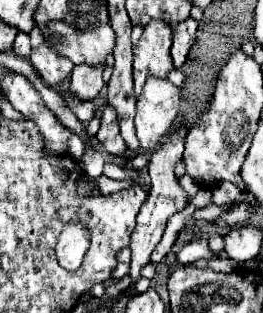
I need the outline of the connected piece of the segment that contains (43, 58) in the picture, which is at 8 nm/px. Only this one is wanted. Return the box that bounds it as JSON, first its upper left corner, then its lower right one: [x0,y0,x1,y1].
[30,44,74,86]

